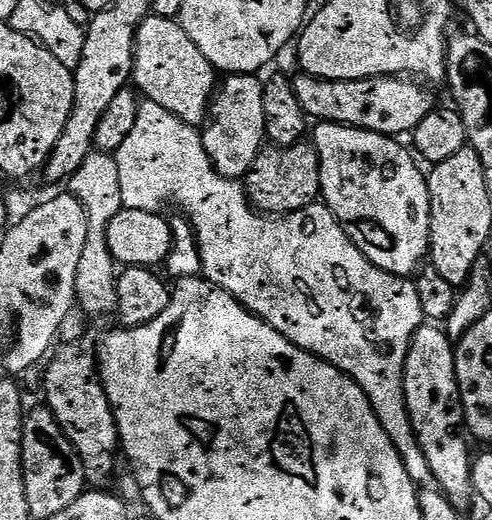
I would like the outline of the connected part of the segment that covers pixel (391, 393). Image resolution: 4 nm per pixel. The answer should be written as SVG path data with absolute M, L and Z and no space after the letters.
M147 99L141 100L138 123L134 123L134 131L130 131L129 137L123 141L122 147L116 149L114 156L118 163L118 179L122 186L124 208L163 214L164 208L168 204L177 205L188 216L187 224L196 232L196 242L200 252L200 267L206 280L222 287L222 291L234 295L234 299L238 299L240 305L245 305L254 316L261 317L267 325L274 327L274 331L278 331L283 337L290 339L290 343L294 343L298 348L306 350L308 353L313 353L315 357L320 357L338 371L345 373L367 395L378 423L382 423L382 431L386 431L386 435L390 435L390 443L394 443L394 447L406 467L406 475L410 475L412 482L420 489L437 488L434 471L430 471L430 463L426 463L426 455L422 455L422 447L416 438L416 432L412 426L404 398L404 368L406 367L408 352L410 352L410 345L416 332L426 323L422 311L422 299L418 299L415 280L390 275L386 271L374 267L374 263L370 263L370 259L366 259L366 255L362 255L362 251L358 251L358 247L350 239L350 235L346 235L346 231L340 226L338 219L323 203L313 203L307 205L305 209L283 215L265 215L253 209L251 201L248 200L247 188L239 180L223 177L214 167L214 163L210 163L210 155L206 155L204 150L204 138L201 130L197 126L187 125L178 115L170 115L170 111L166 111L166 107L158 107L158 103Z

